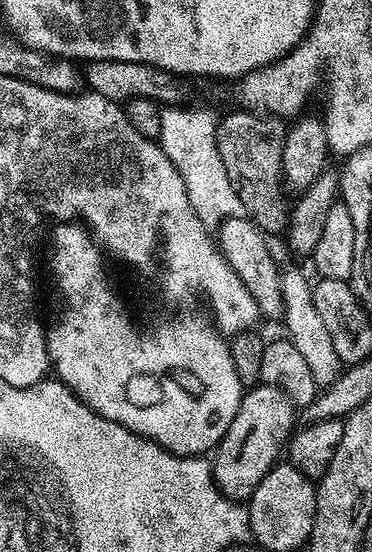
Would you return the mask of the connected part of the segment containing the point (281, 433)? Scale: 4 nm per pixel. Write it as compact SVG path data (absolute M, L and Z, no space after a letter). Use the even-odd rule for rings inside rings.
M258 384L242 393L239 412L235 412L235 420L231 420L211 458L213 478L226 498L240 503L249 500L260 481L278 464L277 453L282 453L295 429L293 413L293 402L274 386Z

